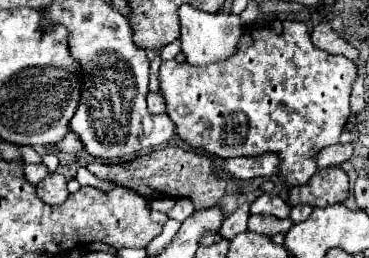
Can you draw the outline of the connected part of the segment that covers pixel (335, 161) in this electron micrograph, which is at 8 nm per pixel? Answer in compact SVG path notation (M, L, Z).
M330 145L324 151L320 151L320 157L316 159L318 169L326 169L326 167L340 167L344 161L348 161L352 157L352 145Z

